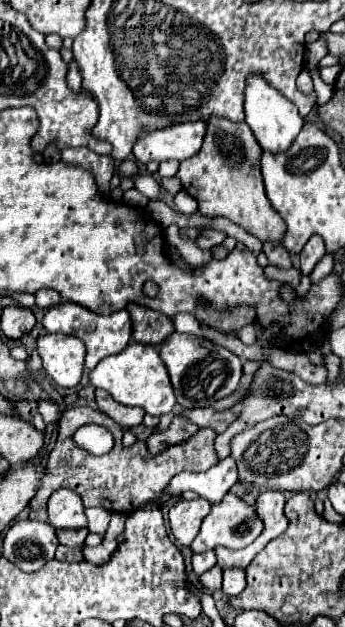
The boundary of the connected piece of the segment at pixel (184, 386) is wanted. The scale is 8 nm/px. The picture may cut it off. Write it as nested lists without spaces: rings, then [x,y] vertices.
[[[171,333],[163,345],[157,347],[159,355],[169,371],[177,403],[183,409],[193,409],[193,407],[209,407],[215,401],[231,395],[239,387],[239,379],[243,373],[243,363],[241,359],[231,353],[225,347],[215,345],[209,339],[201,339],[189,333]]]

